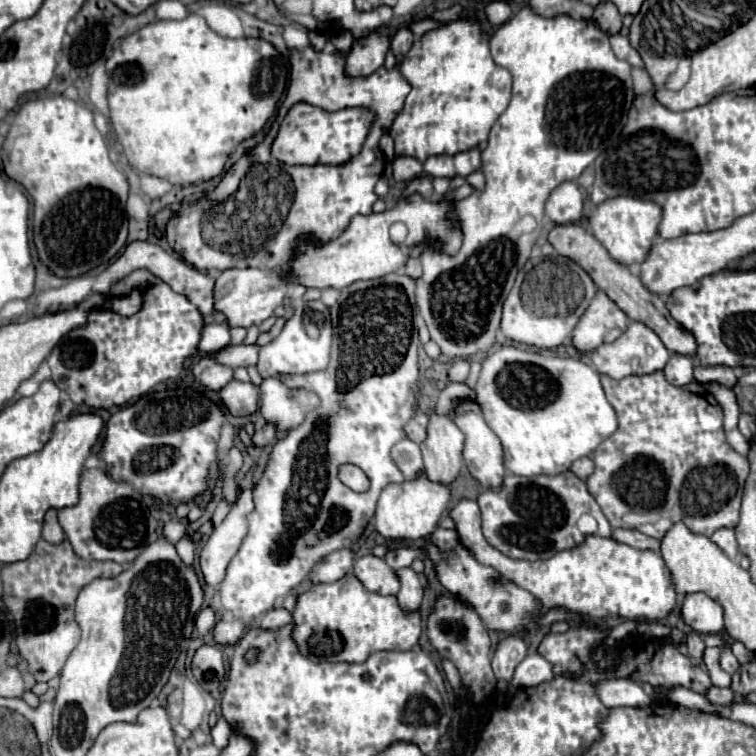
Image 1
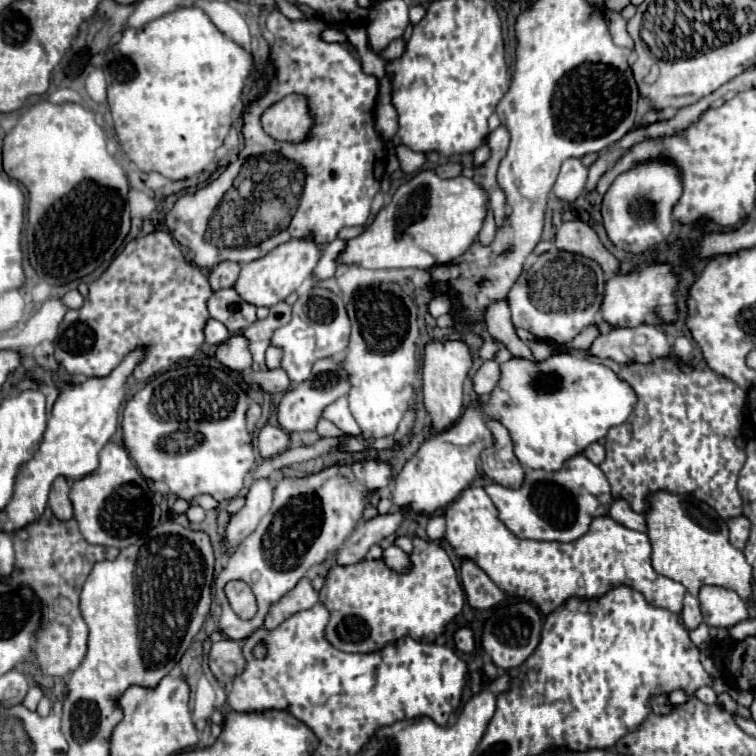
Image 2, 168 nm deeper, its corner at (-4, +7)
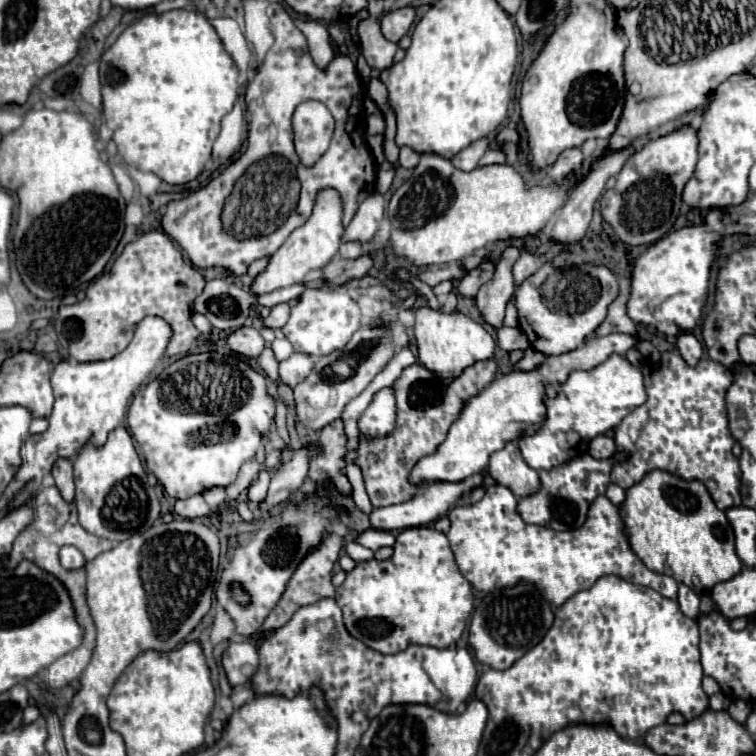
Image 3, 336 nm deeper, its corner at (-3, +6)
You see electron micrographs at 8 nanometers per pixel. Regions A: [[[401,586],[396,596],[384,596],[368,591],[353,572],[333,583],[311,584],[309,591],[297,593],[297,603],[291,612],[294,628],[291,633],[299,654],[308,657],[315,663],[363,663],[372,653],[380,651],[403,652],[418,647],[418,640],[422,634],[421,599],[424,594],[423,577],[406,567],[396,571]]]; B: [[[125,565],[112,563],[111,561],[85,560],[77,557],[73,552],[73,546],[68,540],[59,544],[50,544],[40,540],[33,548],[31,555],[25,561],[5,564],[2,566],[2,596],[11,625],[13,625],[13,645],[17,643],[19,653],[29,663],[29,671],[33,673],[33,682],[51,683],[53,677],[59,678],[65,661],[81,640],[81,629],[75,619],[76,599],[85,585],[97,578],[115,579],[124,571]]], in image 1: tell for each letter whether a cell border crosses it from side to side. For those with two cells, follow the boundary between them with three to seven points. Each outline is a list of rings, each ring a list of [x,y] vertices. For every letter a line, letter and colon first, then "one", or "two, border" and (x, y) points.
A: two, border (396, 596), (397, 604), (406, 613), (420, 611)
B: one

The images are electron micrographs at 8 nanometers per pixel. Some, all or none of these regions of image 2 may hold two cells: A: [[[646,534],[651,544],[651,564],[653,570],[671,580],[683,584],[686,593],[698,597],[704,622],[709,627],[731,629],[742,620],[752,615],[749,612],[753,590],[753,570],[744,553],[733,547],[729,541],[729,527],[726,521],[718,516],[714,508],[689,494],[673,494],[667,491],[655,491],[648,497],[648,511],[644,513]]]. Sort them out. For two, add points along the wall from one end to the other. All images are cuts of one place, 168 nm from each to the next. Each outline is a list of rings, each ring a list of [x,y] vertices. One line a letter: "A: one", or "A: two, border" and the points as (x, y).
A: two, border (698, 596), (698, 591), (704, 585), (711, 584), (732, 589), (750, 602)

